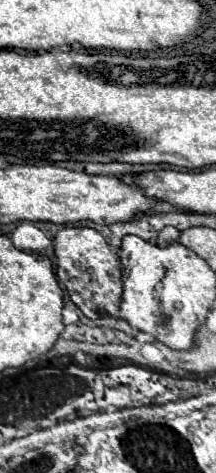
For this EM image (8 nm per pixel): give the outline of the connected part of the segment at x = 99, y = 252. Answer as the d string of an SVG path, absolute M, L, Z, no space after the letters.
M73 226L57 232L55 256L57 256L57 270L55 270L57 278L65 284L71 302L89 320L97 320L101 316L117 316L123 294L121 262L117 248L109 246L97 230Z

